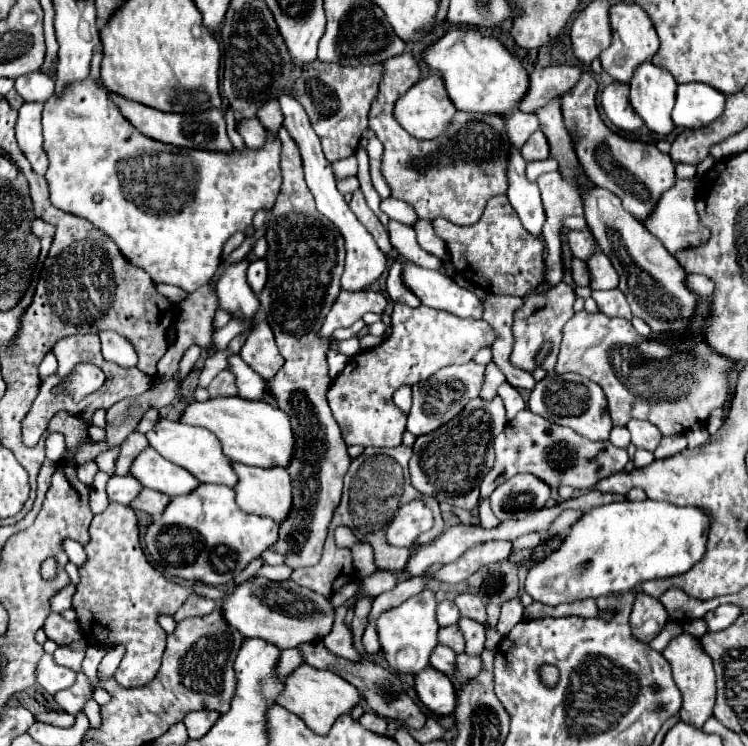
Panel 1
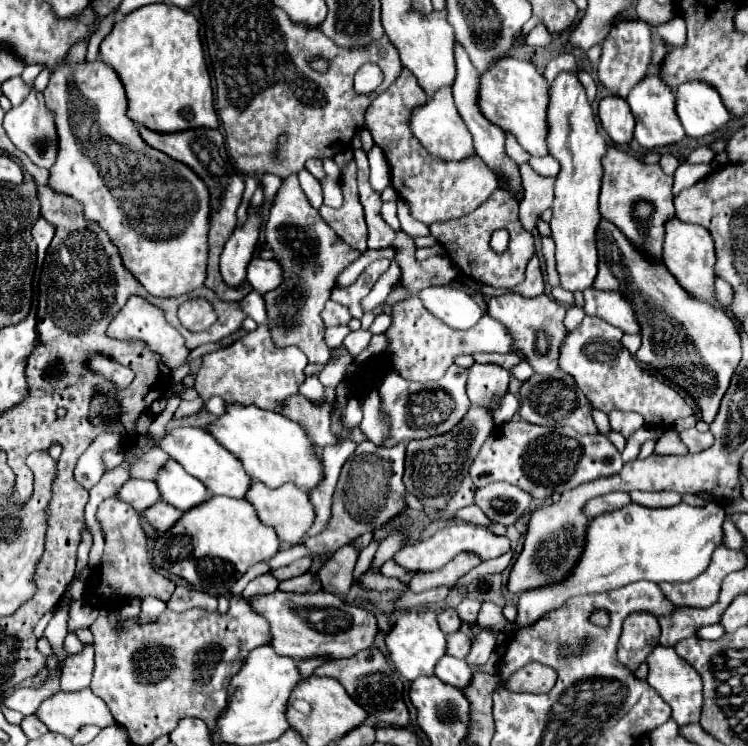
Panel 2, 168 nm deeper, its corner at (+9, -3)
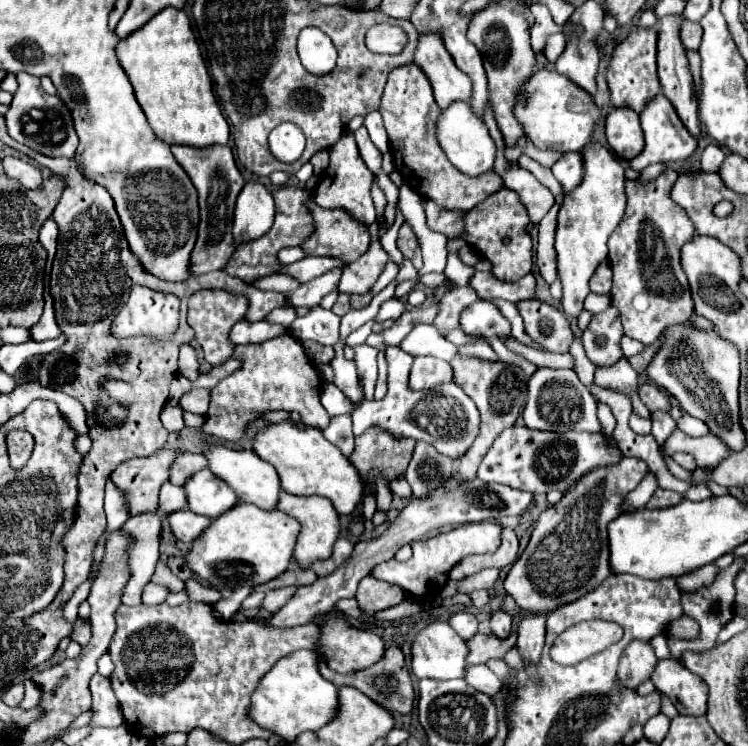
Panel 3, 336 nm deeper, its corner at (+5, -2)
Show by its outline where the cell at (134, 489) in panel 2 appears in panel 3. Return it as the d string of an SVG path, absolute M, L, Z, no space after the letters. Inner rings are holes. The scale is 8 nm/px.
M165 483L159 493L159 511L165 511L163 515L169 515L169 513L185 509L185 507L187 507L185 489L177 487L173 483Z

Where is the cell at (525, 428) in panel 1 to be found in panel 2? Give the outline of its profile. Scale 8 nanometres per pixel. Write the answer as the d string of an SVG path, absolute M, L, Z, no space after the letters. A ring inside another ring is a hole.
M511 420L493 428L477 454L469 476L477 488L501 480L519 486L533 498L547 498L553 492L561 494L583 482L613 476L621 468L621 454L603 434L583 436L569 426L547 428L525 420Z

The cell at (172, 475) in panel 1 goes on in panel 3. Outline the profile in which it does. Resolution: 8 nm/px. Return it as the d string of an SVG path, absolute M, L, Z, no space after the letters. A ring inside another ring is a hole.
M203 469L197 475L193 475L185 485L185 491L187 491L187 507L193 513L211 519L221 517L239 503L237 493L223 479L211 475L209 469Z

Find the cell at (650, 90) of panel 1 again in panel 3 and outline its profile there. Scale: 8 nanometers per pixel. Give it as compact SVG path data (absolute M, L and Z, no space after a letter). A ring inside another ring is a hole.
M657 95L653 101L649 101L649 105L645 107L645 111L641 113L641 129L645 133L645 149L643 149L641 155L637 155L635 159L629 161L631 169L635 169L635 171L643 171L651 163L685 161L697 149L697 139L685 129L685 125L677 117L673 105L663 95Z

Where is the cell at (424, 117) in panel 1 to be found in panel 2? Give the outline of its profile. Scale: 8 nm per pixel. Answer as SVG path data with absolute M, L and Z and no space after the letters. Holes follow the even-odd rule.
M451 86L439 88L433 98L427 98L425 104L417 106L411 110L411 118L409 118L409 126L413 136L423 144L423 148L443 160L461 160L467 154L473 154L473 140L469 136L469 130L465 126L465 122L461 120L453 96L451 96Z

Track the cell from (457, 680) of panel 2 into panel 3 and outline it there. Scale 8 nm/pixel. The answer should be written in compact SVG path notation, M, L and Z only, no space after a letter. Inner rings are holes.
M469 665L467 673L465 673L465 681L489 697L497 695L497 691L501 691L501 687L503 687L501 679L487 665Z

